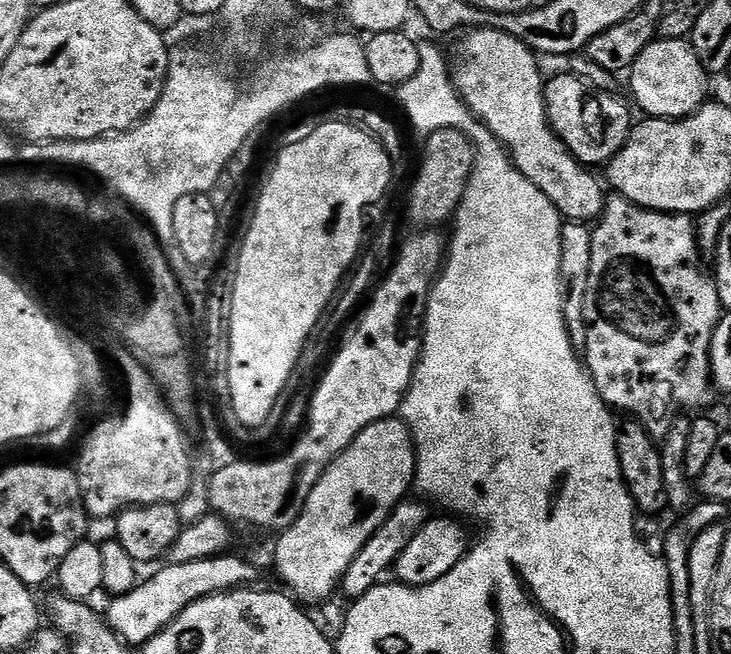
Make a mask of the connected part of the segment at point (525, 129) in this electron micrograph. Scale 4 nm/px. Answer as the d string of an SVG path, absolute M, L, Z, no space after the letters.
M478 28L467 33L464 45L460 48L460 65L454 68L454 83L464 105L474 113L477 121L487 131L492 132L497 140L514 157L516 171L524 173L525 178L542 190L556 205L568 222L592 222L604 215L606 188L596 181L595 171L589 170L573 156L570 149L556 138L548 123L548 107L542 98L542 79L540 80L540 64L525 45L513 36L503 35L497 28Z

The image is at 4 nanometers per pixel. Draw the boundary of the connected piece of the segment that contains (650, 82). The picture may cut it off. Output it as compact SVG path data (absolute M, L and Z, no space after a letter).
M655 39L638 54L632 63L632 96L636 99L635 107L644 111L648 118L661 120L678 120L682 116L691 116L705 103L708 92L710 73L698 62L698 54L692 49L688 40Z

